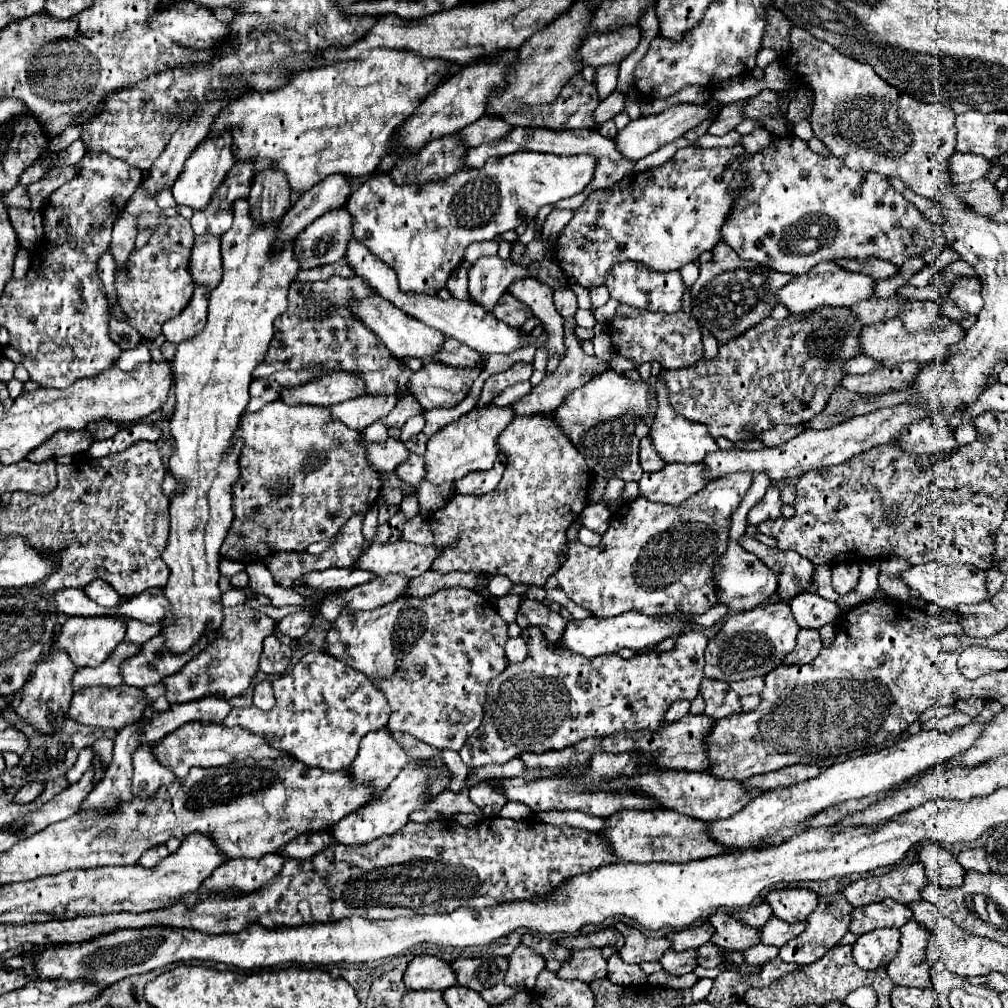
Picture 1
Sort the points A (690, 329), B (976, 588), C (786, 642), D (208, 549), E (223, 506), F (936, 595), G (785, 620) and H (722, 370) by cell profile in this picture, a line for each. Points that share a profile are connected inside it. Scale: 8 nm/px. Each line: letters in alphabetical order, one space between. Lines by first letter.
A
B F
C G
D E
H

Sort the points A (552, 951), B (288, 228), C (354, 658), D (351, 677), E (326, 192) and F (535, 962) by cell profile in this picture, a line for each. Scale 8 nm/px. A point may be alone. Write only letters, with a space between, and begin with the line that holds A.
A
B E
C
D
F

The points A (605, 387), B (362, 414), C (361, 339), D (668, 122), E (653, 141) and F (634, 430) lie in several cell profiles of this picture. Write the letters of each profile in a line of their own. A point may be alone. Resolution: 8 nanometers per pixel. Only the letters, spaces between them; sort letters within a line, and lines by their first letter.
A F
B
C
D E

